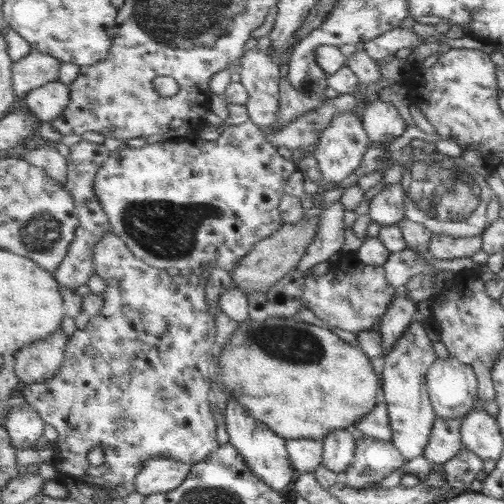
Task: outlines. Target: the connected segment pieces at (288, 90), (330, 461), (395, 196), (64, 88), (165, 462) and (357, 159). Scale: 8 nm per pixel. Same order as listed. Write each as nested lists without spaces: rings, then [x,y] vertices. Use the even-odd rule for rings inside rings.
[[[287,76],[280,81],[279,95],[281,100],[281,124],[277,124],[277,129],[283,129],[285,125],[305,117],[307,113],[311,113],[314,108],[320,107],[327,101],[327,98],[321,93],[310,96],[295,90]]]
[[[346,429],[329,433],[324,441],[322,465],[339,478],[347,474],[356,463],[356,440]]]
[[[399,182],[389,183],[370,200],[368,214],[380,226],[397,225],[400,220],[405,219],[406,195]]]
[[[57,80],[32,90],[25,97],[25,102],[39,121],[51,123],[65,112],[70,98],[69,85]]]
[[[168,457],[149,460],[136,477],[136,491],[147,497],[176,490],[185,483],[191,471],[191,464]]]
[[[345,112],[333,120],[333,124],[321,135],[320,143],[316,146],[314,158],[318,161],[321,177],[327,182],[333,182],[335,187],[342,188],[349,176],[360,166],[368,151],[370,143],[368,133],[365,131],[361,115]]]

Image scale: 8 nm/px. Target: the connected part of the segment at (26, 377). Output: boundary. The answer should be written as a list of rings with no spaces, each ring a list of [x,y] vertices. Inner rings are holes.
[[[61,329],[51,336],[26,344],[17,354],[16,375],[22,386],[55,378],[65,362],[70,338]]]

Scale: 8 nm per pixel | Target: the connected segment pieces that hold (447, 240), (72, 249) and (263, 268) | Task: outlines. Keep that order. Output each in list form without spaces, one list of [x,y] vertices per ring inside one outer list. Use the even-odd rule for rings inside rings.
[[[434,234],[428,251],[431,251],[437,260],[461,260],[463,258],[473,258],[474,254],[482,250],[482,246],[482,235],[454,237]]]
[[[82,140],[70,148],[68,154],[68,181],[66,188],[72,193],[76,201],[76,212],[79,213],[80,226],[76,230],[76,238],[69,246],[68,255],[61,263],[61,267],[54,273],[56,279],[63,287],[68,289],[79,288],[89,282],[89,278],[97,273],[95,260],[95,245],[104,239],[105,235],[113,233],[111,220],[108,213],[104,211],[100,197],[96,195],[96,174],[104,166],[104,162],[112,155],[104,143],[95,144]]]
[[[304,216],[294,224],[285,224],[280,231],[273,233],[268,239],[263,239],[260,243],[254,244],[251,251],[245,258],[237,264],[237,268],[232,271],[231,278],[234,286],[249,292],[266,292],[278,280],[297,268],[304,259],[305,253],[312,240],[316,238],[316,232],[320,228],[320,217]]]

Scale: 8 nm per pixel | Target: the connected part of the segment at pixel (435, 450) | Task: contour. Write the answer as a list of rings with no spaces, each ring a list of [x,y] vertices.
[[[437,417],[423,456],[435,466],[451,461],[465,448],[462,441],[462,418]]]

